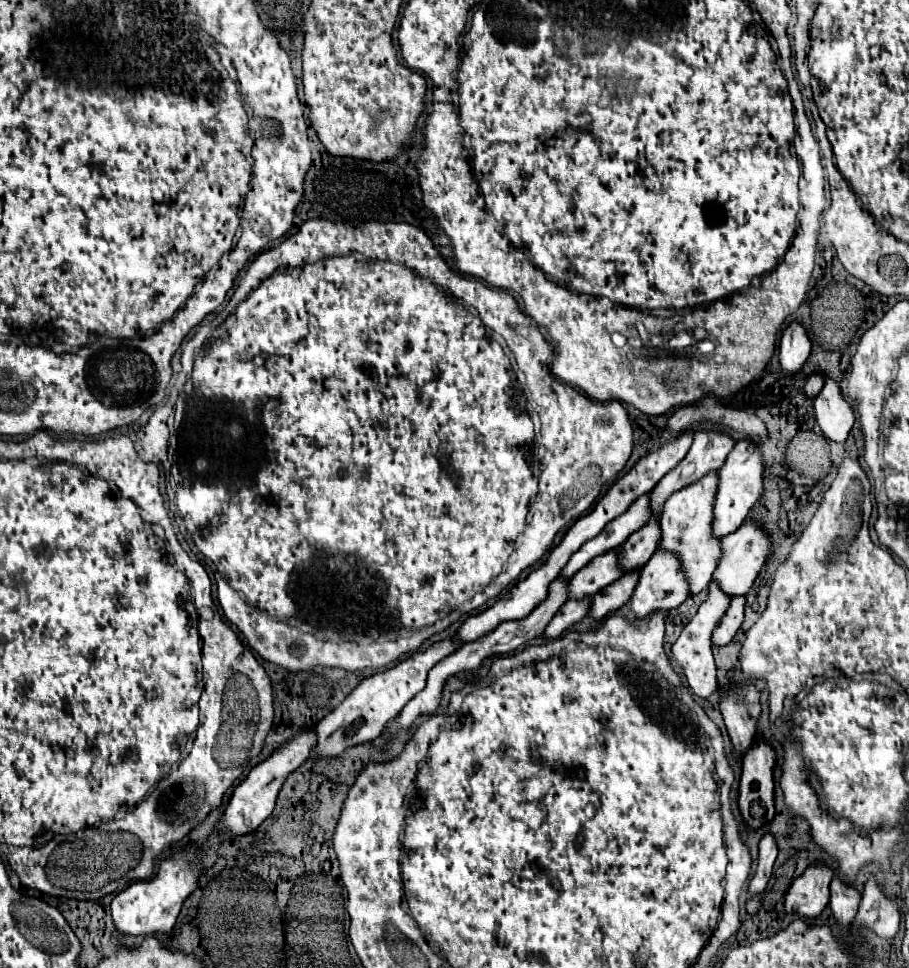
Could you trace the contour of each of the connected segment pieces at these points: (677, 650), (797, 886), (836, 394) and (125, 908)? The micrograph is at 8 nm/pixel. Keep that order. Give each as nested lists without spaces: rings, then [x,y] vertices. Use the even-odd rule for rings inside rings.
[[[715,583],[709,585],[709,599],[699,607],[697,615],[685,625],[685,629],[681,631],[679,639],[675,641],[675,645],[671,647],[673,659],[675,663],[681,667],[689,689],[693,691],[693,695],[707,699],[709,695],[713,695],[717,691],[717,669],[715,669],[715,661],[713,661],[713,653],[711,653],[711,633],[717,627],[719,619],[725,615],[729,607],[729,595],[725,595]]]
[[[821,865],[809,867],[793,881],[785,895],[785,911],[801,919],[815,919],[829,903],[829,883],[833,871]]]
[[[827,379],[825,387],[815,397],[813,403],[815,403],[815,419],[823,435],[835,443],[845,443],[855,423],[855,415],[851,405],[843,399],[837,383]]]
[[[195,849],[183,851],[181,855],[161,861],[155,879],[137,881],[129,885],[125,891],[121,891],[111,903],[111,915],[117,931],[131,937],[169,933],[177,921],[183,901],[187,899],[189,893],[193,893],[193,887],[197,885],[197,877],[199,877],[197,863],[199,859],[195,857]]]

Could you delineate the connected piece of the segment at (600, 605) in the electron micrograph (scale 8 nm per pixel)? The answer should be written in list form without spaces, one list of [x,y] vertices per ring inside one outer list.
[[[637,571],[637,575],[625,575],[625,579],[617,579],[609,587],[605,587],[597,595],[593,595],[587,617],[591,617],[593,621],[601,621],[609,613],[623,607],[631,599],[637,579],[639,579],[639,571]]]

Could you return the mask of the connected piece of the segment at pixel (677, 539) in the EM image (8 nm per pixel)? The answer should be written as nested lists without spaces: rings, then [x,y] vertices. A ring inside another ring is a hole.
[[[717,473],[707,475],[701,483],[693,483],[693,487],[685,487],[685,491],[677,491],[677,495],[671,495],[669,503],[665,503],[665,511],[659,519],[661,539],[657,549],[669,551],[679,559],[681,571],[689,583],[689,595],[697,595],[709,585],[711,571],[717,565],[717,555],[721,555],[719,539],[709,535],[709,523],[713,519],[713,491],[717,489],[715,485]]]

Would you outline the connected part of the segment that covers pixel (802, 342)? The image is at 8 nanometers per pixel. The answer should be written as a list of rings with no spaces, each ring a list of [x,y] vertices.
[[[791,323],[781,337],[779,343],[779,363],[781,363],[781,371],[787,375],[797,373],[803,363],[807,361],[811,353],[811,341],[805,333],[805,329],[799,323]]]

